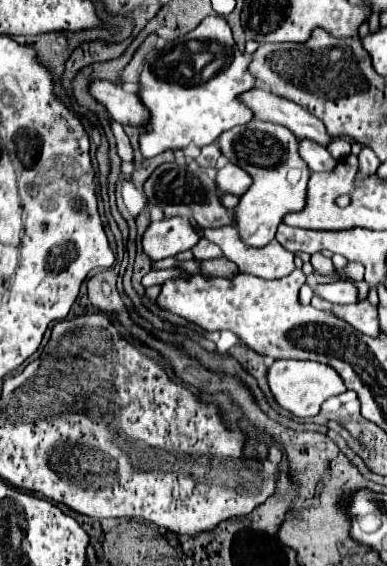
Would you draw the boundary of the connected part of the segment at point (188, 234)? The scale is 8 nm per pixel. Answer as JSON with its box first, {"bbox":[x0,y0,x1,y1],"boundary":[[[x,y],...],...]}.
{"bbox":[142,218,200,260],"boundary":[[[168,218],[148,224],[142,236],[142,250],[150,260],[162,260],[190,250],[198,238],[200,234],[196,228],[192,228],[190,220]]]}

